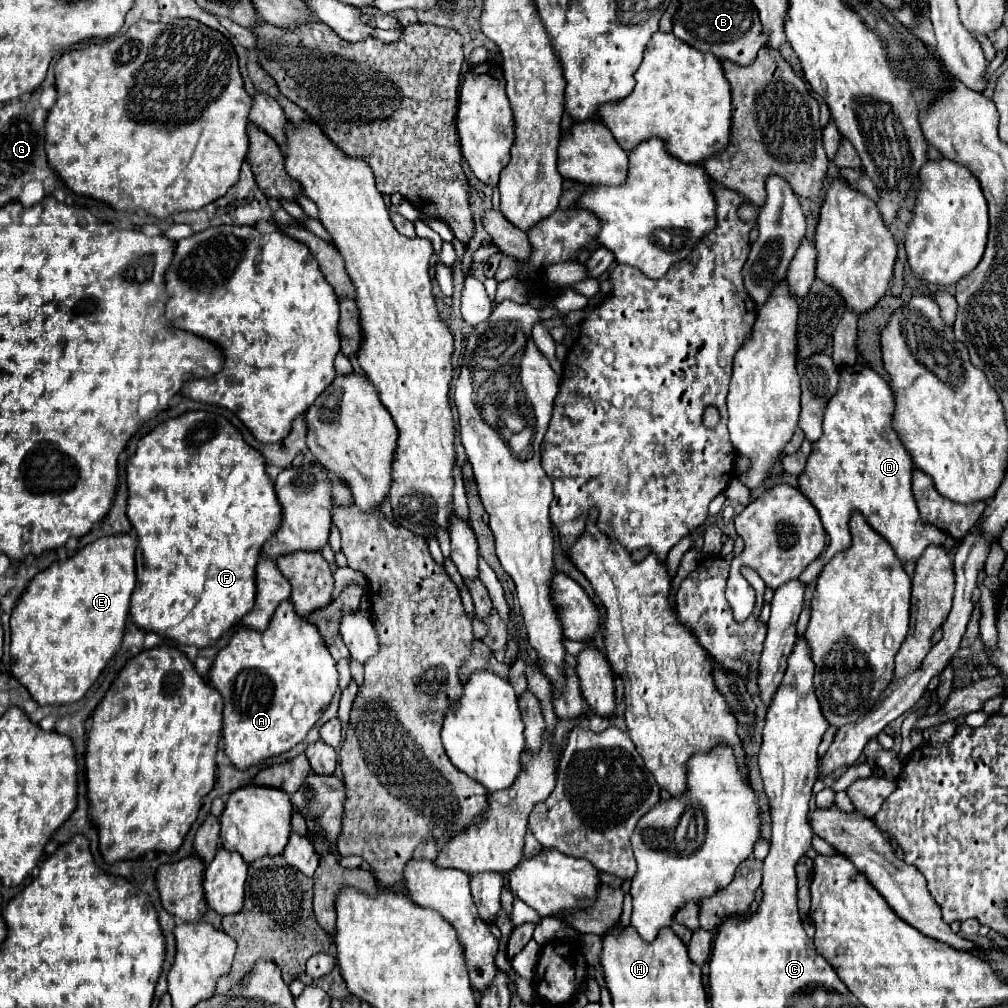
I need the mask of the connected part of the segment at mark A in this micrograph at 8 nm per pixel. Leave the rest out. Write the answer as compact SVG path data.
M284 600L272 614L270 626L264 632L250 628L234 632L230 642L216 654L208 684L212 684L224 700L224 752L236 768L246 770L264 758L288 752L306 738L308 730L318 722L338 688L338 670L318 628L306 618L296 616L292 604Z

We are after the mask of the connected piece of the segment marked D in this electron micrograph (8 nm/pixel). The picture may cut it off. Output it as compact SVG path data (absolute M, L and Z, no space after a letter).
M858 364L840 370L840 384L838 384L836 396L828 402L828 408L824 410L824 422L822 422L824 432L822 432L820 440L812 444L812 454L806 460L804 472L798 476L798 490L818 510L824 530L830 536L830 546L822 554L822 560L815 560L800 574L802 584L806 584L806 586L812 584L814 578L818 578L822 572L826 562L836 552L846 550L850 546L848 520L854 510L860 510L866 516L868 524L892 544L896 556L902 562L918 560L928 544L944 546L946 550L952 548L952 538L946 532L942 532L936 526L924 524L920 520L920 514L918 514L918 508L916 508L916 502L912 496L912 486L910 486L914 464L912 464L910 454L904 452L906 448L898 440L896 432L892 430L892 412L894 412L892 390L874 370L870 370L868 366L858 366Z

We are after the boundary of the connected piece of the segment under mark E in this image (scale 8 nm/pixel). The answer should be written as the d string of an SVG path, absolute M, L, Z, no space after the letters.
M130 534L104 536L84 546L66 562L54 562L46 570L38 572L28 582L26 590L14 604L10 616L10 632L12 632L10 672L40 706L72 704L80 700L92 686L92 682L98 678L110 656L118 650L128 618L130 594L136 584L134 552L136 552L134 536Z

